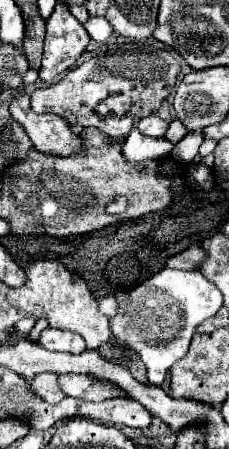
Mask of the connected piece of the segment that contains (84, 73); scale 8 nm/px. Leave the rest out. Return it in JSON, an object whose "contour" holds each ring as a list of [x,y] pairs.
{"contour":[[[155,38],[117,42],[85,60],[57,84],[37,88],[31,94],[31,110],[37,114],[55,114],[73,128],[93,126],[107,136],[109,144],[117,144],[129,136],[135,118],[151,116],[161,108],[179,72],[181,66],[175,56]]]}

